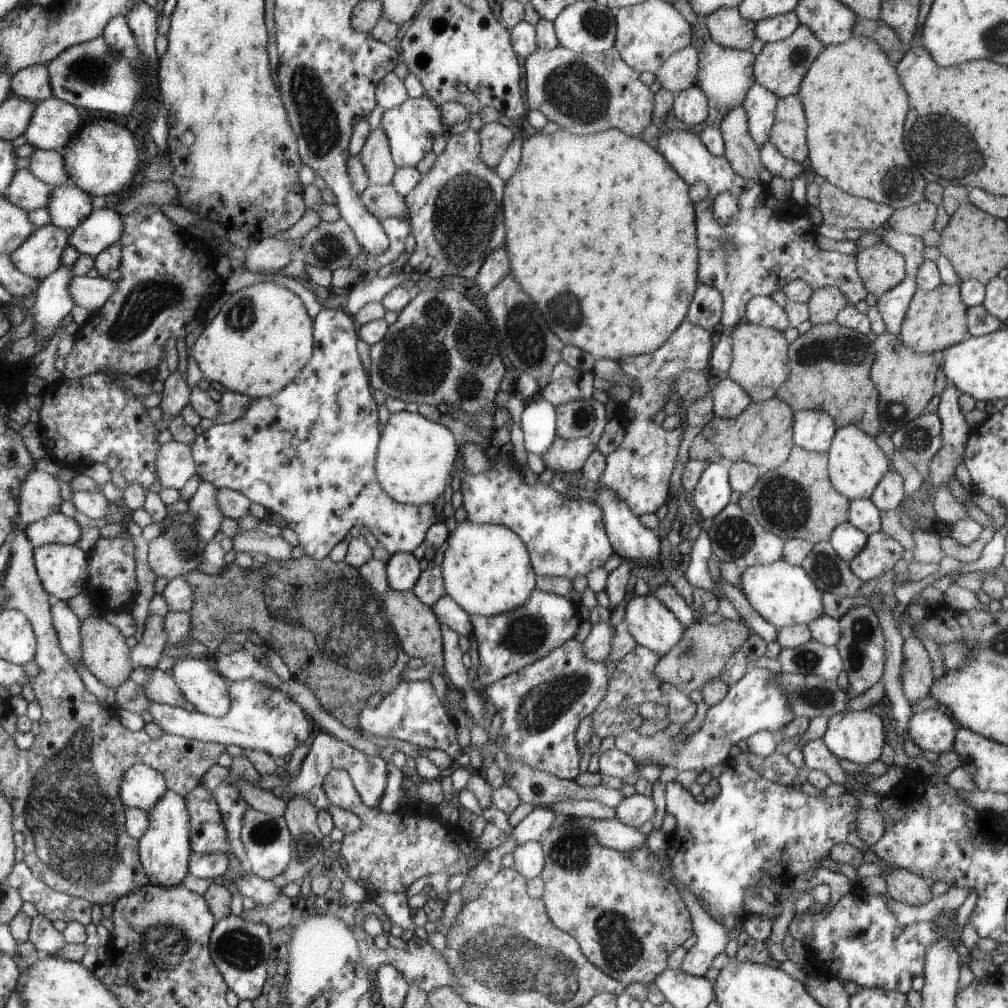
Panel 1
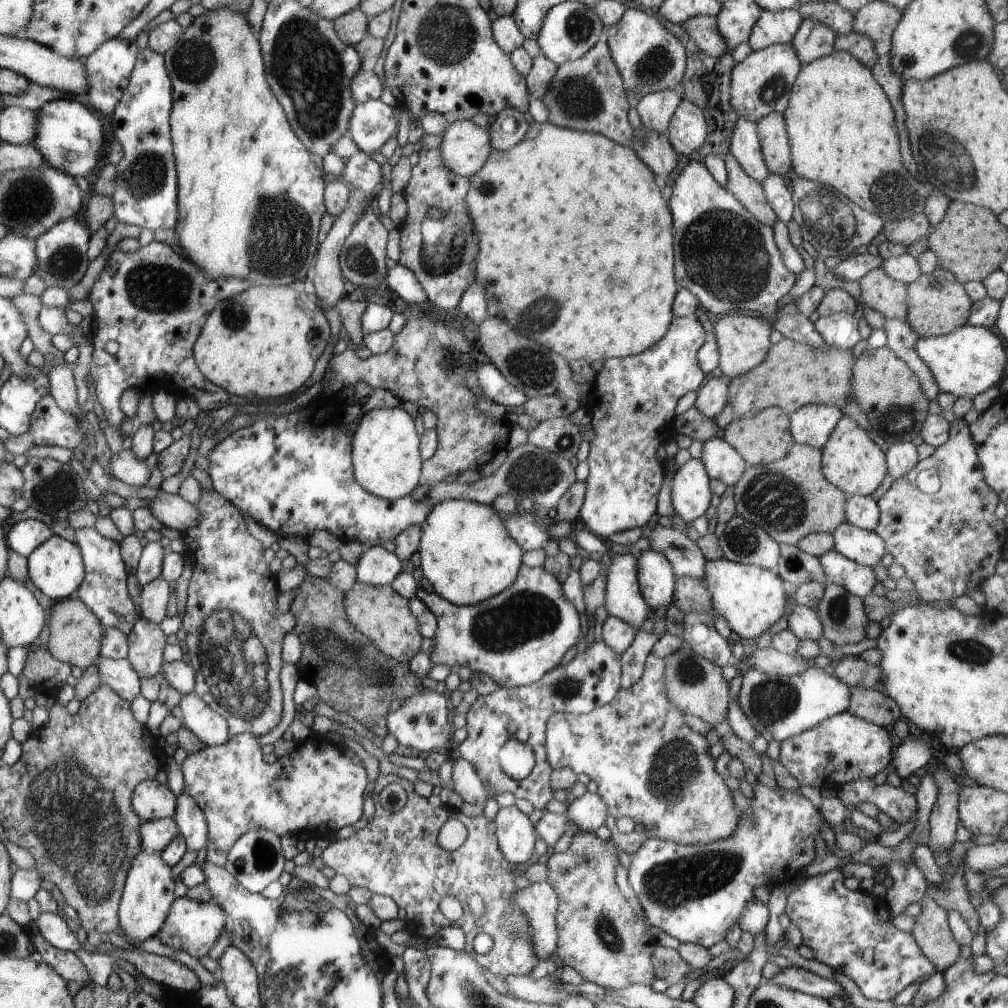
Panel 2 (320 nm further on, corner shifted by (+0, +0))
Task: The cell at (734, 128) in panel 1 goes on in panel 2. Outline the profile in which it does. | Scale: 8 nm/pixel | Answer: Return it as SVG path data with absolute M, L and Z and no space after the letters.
M729 152L723 156L727 168L726 188L742 203L754 218L766 226L774 228L777 221L774 209L767 202L762 185L750 178Z

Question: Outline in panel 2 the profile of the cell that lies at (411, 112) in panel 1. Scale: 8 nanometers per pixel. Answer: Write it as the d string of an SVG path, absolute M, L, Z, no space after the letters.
M379 98L357 102L353 106L347 134L360 151L368 154L380 152L395 132L396 120L392 116L392 106Z

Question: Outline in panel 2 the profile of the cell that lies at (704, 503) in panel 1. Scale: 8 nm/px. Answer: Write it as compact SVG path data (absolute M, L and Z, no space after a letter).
M700 459L680 465L671 482L672 506L678 517L692 523L710 508L710 477Z

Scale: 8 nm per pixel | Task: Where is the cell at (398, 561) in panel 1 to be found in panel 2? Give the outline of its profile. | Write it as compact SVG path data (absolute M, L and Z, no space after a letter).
M380 545L366 547L355 564L357 582L367 585L384 586L402 572L402 560L396 553L390 552Z

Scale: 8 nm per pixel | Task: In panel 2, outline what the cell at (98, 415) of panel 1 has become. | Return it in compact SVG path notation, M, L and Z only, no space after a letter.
M51 393L38 402L29 432L36 446L52 445L73 450L80 447L82 440L77 418L63 411Z

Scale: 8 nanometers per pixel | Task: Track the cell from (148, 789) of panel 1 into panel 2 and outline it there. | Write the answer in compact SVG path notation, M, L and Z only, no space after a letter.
M146 779L133 790L132 805L143 822L172 818L176 816L177 797L168 785Z

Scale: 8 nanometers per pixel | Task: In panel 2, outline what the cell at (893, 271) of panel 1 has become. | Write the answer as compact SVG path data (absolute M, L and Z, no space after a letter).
M880 266L859 278L860 304L880 312L885 319L900 319L907 322L907 284L894 280Z

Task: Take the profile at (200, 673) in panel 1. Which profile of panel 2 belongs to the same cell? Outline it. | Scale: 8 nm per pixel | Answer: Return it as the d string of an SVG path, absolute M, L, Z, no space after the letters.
M194 691L183 695L179 707L186 728L206 747L217 747L230 741L232 734L229 723L217 711L213 711L200 695Z

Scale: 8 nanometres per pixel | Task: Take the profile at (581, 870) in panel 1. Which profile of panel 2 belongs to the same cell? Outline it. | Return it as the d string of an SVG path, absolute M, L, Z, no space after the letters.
M595 831L578 833L566 852L554 853L546 862L550 886L559 898L555 921L557 922L557 956L562 966L571 966L585 981L605 989L621 989L629 984L652 986L656 980L652 962L657 931L650 926L646 916L635 914L628 905L615 881L618 861L617 846L612 840L603 841Z

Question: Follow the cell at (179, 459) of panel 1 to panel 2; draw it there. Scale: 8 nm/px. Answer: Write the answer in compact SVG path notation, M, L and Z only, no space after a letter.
M130 449L112 454L109 474L136 487L145 486L150 477L146 461L139 461Z

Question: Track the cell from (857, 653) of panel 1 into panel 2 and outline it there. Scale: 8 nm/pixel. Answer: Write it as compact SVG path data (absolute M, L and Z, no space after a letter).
M825 585L815 608L822 623L823 636L836 644L858 643L866 638L866 616L863 599L838 585Z

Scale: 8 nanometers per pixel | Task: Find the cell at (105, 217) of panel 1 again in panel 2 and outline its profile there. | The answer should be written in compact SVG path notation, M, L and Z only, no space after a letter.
M81 216L70 217L54 224L52 228L49 228L34 241L37 244L38 266L34 275L40 277L47 288L71 289L72 286L82 280L90 264L86 252L92 234L93 232Z

